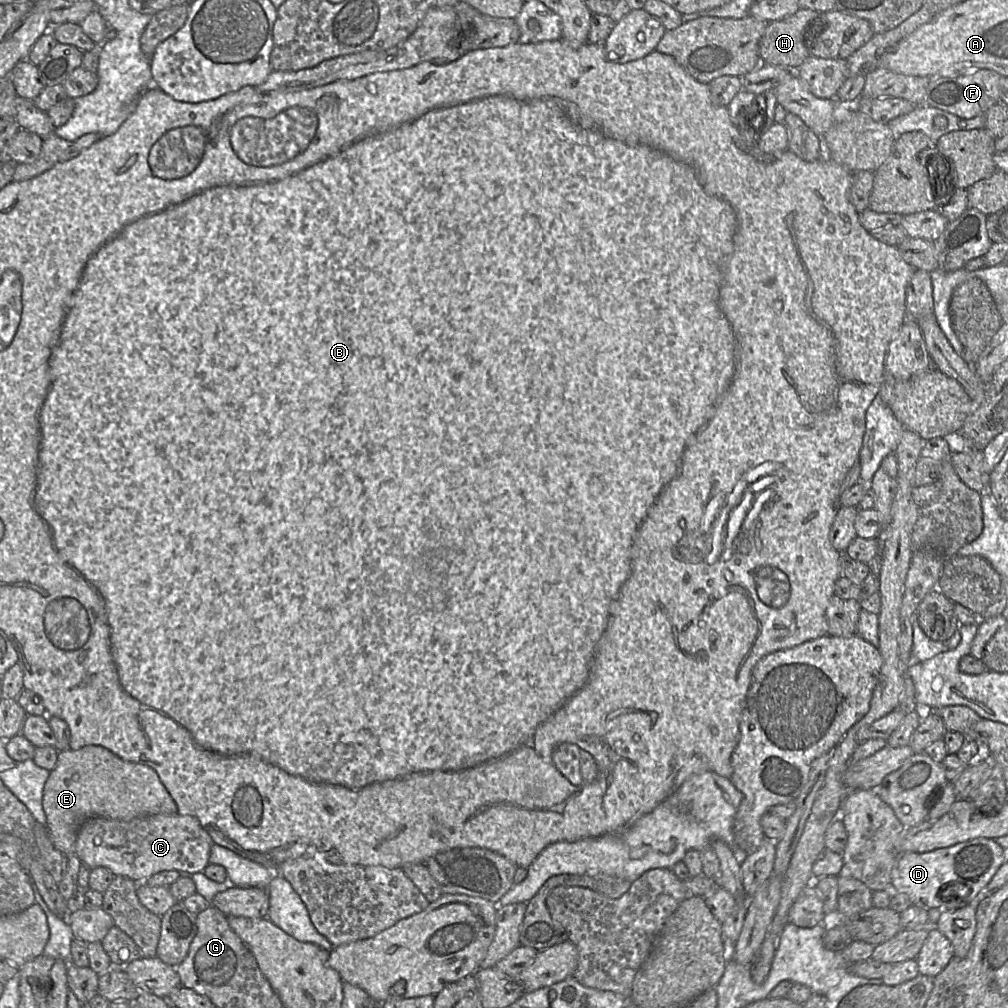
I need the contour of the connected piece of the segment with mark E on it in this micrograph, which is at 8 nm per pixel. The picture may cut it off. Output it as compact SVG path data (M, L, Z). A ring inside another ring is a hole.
M87 745L79 750L59 750L55 768L44 785L43 808L54 847L65 855L76 853L77 834L82 824L94 817L129 821L156 814L174 815L177 805L151 767L125 761L102 746Z

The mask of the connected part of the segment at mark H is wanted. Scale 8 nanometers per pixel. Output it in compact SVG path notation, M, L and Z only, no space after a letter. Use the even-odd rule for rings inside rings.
M800 8L791 16L770 22L759 41L761 63L797 69L810 55L805 41L807 26L820 15L815 10Z

